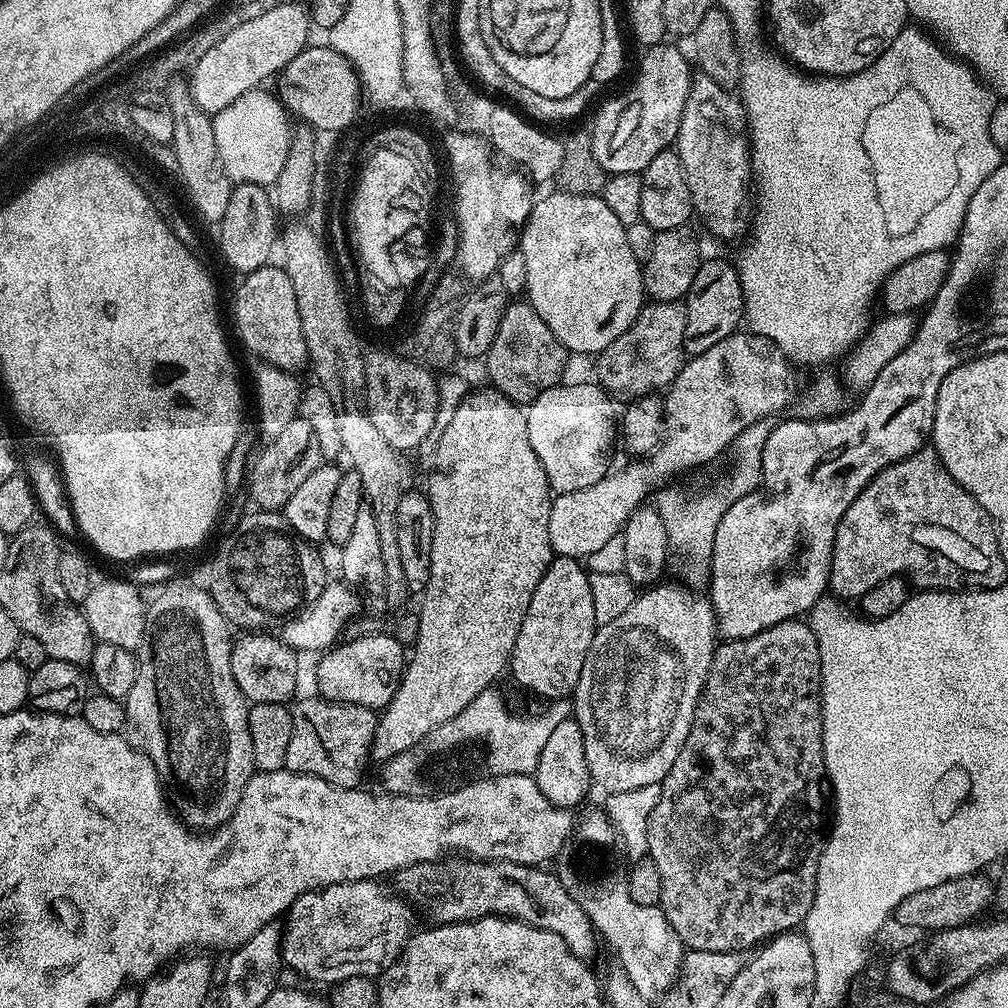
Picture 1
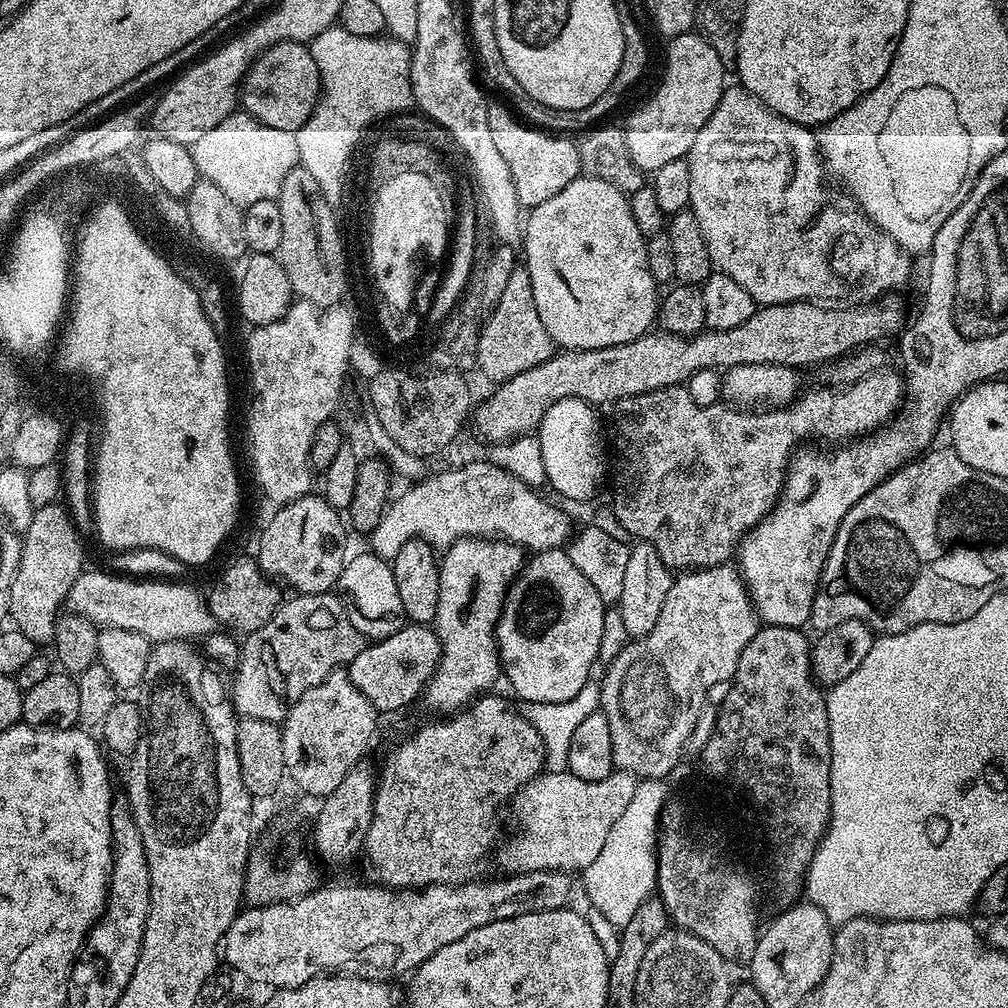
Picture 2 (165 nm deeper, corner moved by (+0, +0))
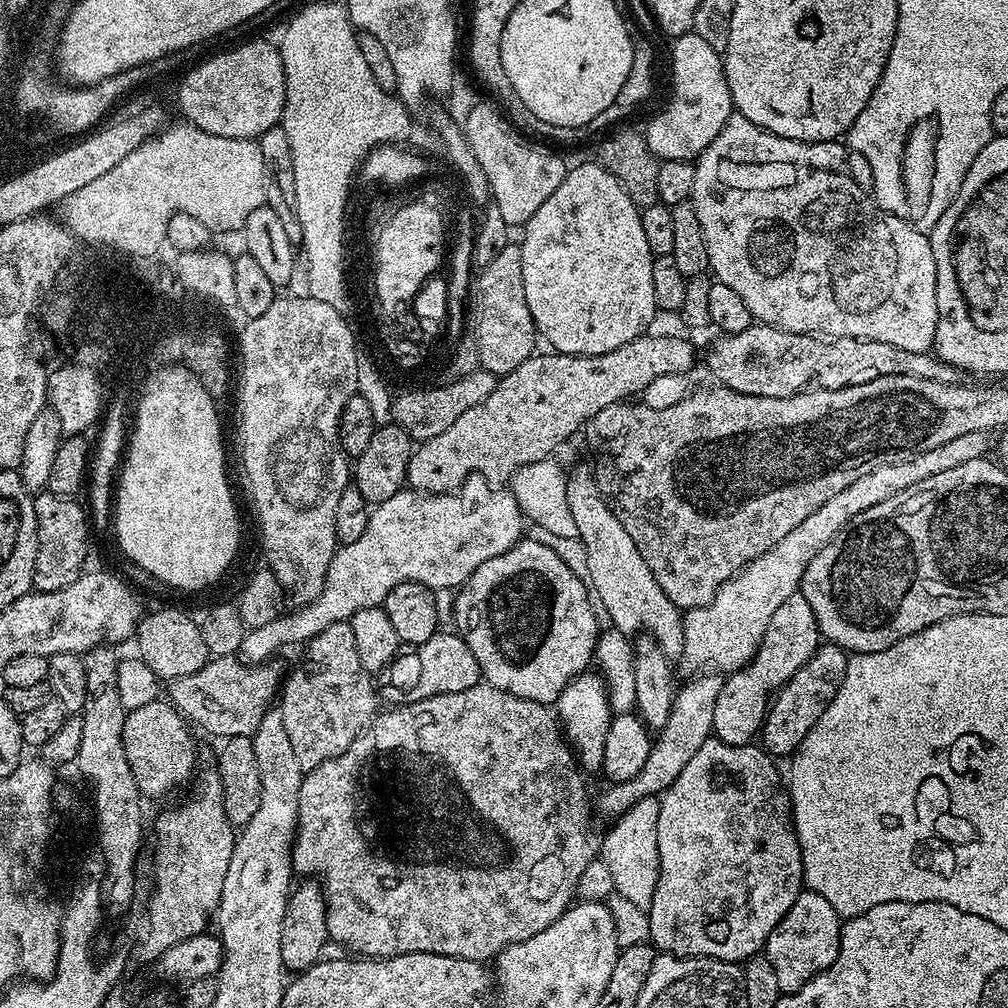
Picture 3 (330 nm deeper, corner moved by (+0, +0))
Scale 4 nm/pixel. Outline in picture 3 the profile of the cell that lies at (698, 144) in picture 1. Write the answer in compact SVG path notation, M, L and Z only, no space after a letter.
M729 116L720 132L710 142L710 146L706 146L694 161L696 169L690 203L704 235L708 268L719 283L730 286L730 290L741 296L742 302L746 302L746 310L750 310L753 321L761 325L772 325L784 332L811 333L816 337L855 336L862 340L886 342L901 347L902 350L928 352L936 338L938 318L936 263L932 241L913 224L876 207L869 193L865 189L864 193L856 185L856 180L852 177L847 162L844 161L844 152L846 153L845 145L835 140L807 144L801 140L782 138L778 134L754 126L754 122L750 122L750 118L745 116Z

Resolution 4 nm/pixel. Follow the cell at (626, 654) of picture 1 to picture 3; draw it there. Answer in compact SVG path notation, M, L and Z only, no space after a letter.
M983 432L962 434L946 442L946 446L934 446L934 450L917 452L909 459L890 462L886 466L878 466L878 470L870 470L870 474L862 474L862 478L846 486L842 494L834 494L830 502L818 506L818 510L814 510L806 522L794 526L794 530L790 530L782 542L734 573L708 599L707 604L687 609L682 616L682 659L688 674L701 670L731 674L745 667L759 650L766 626L770 626L770 618L774 618L774 610L778 610L786 598L797 595L800 579L810 558L814 558L822 546L829 544L854 517L870 510L870 506L878 506L878 502L886 502L886 498L894 498L894 494L934 474L942 474L953 466L962 466L962 462L987 457L988 438Z

